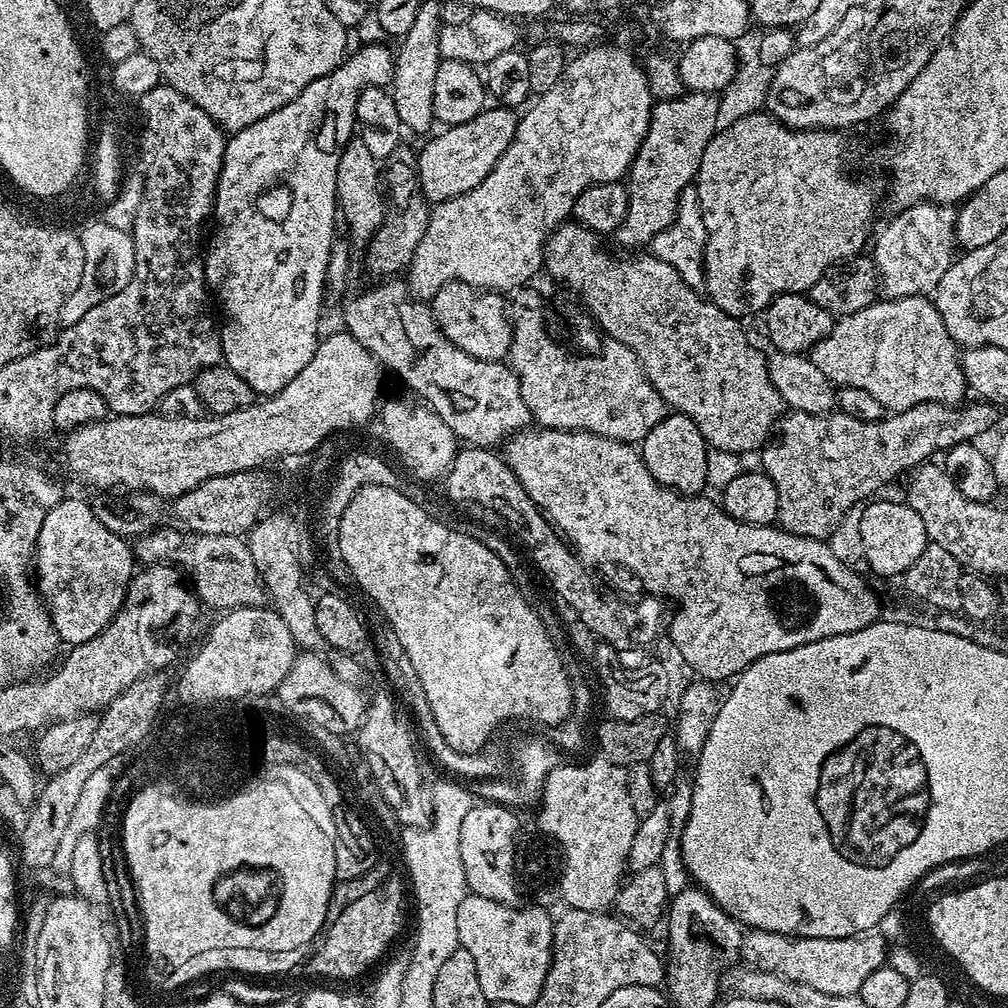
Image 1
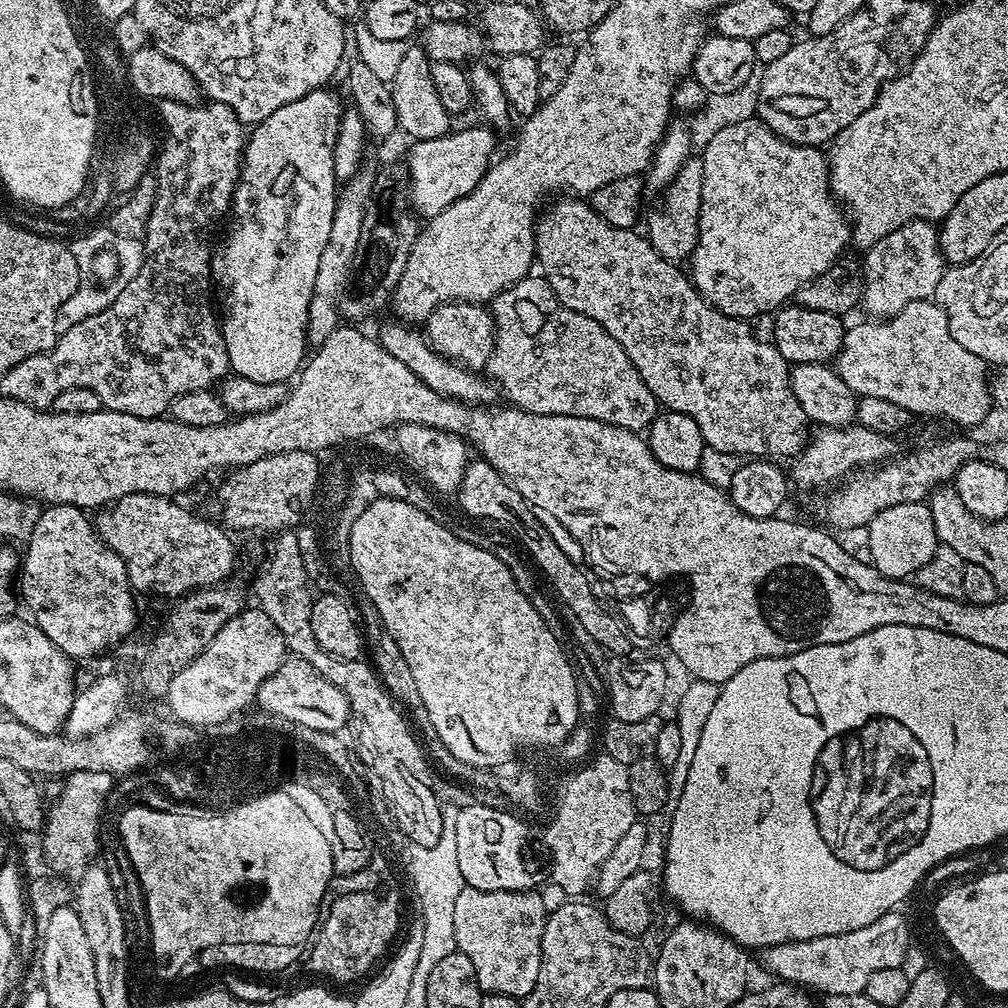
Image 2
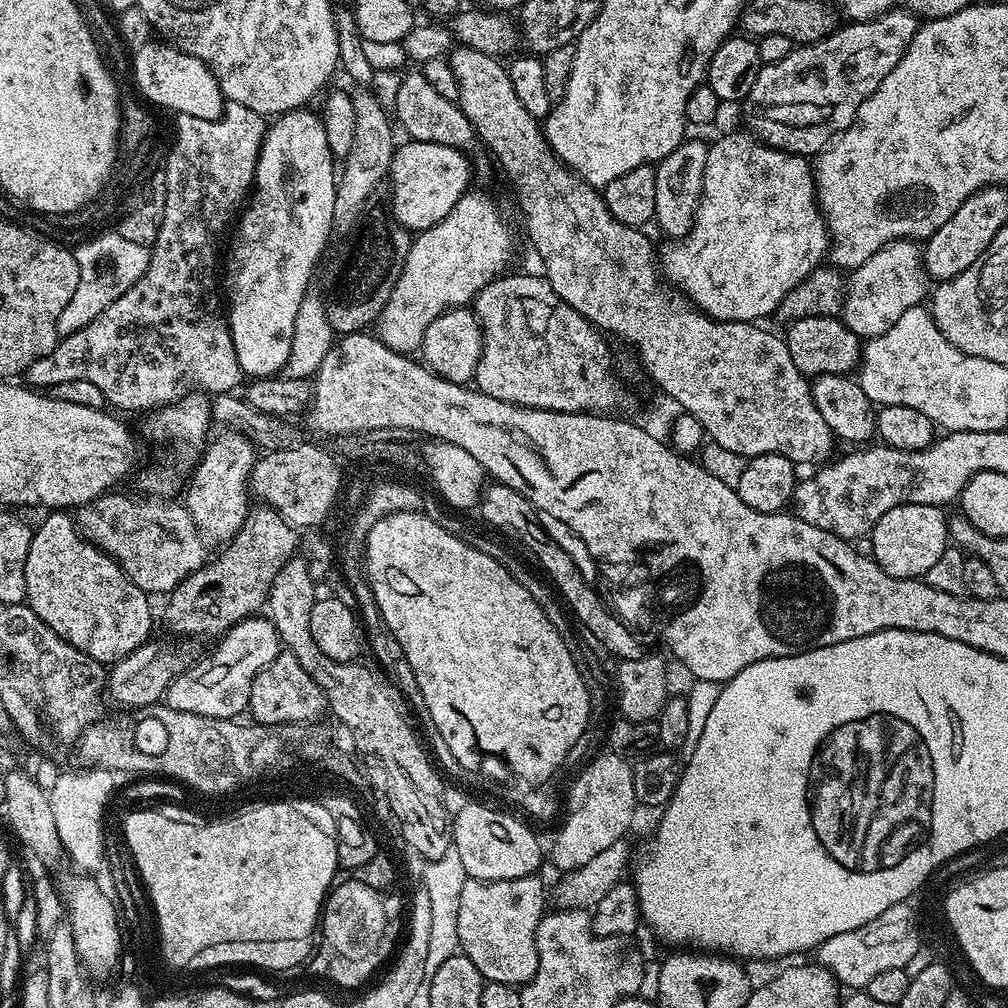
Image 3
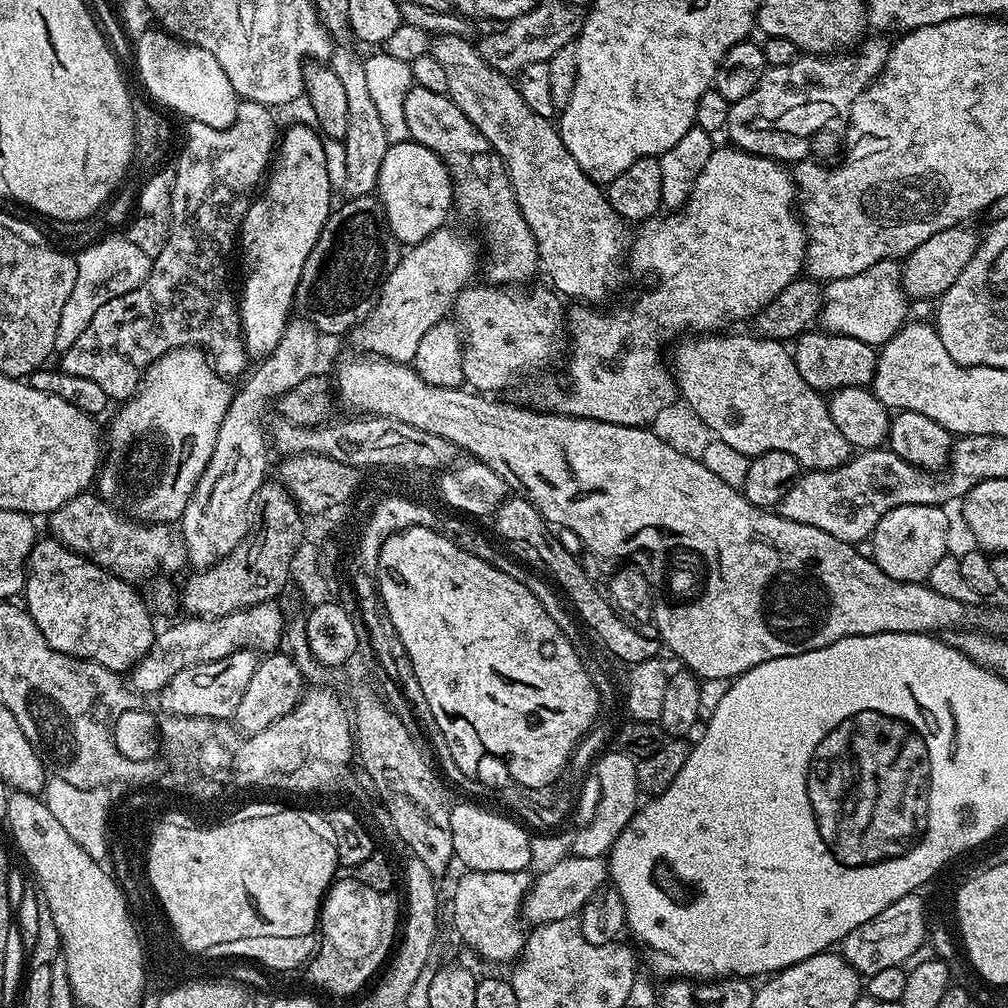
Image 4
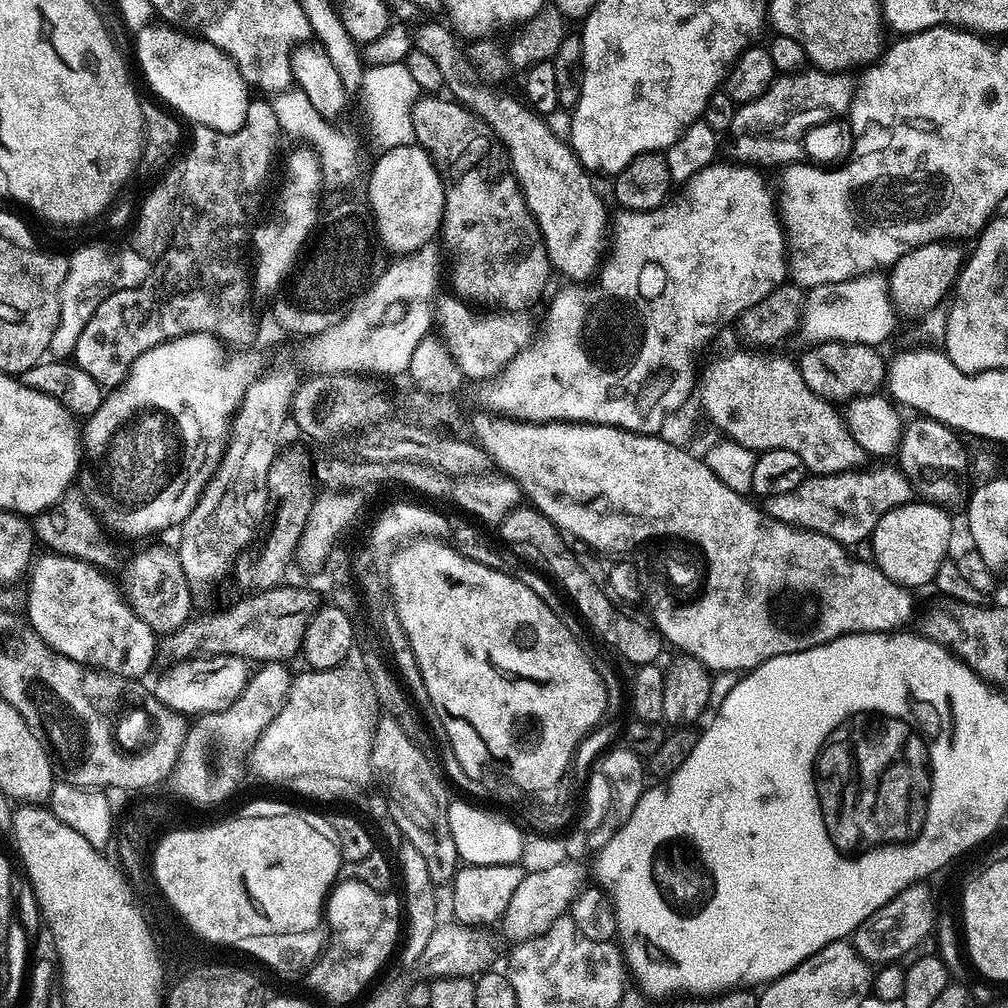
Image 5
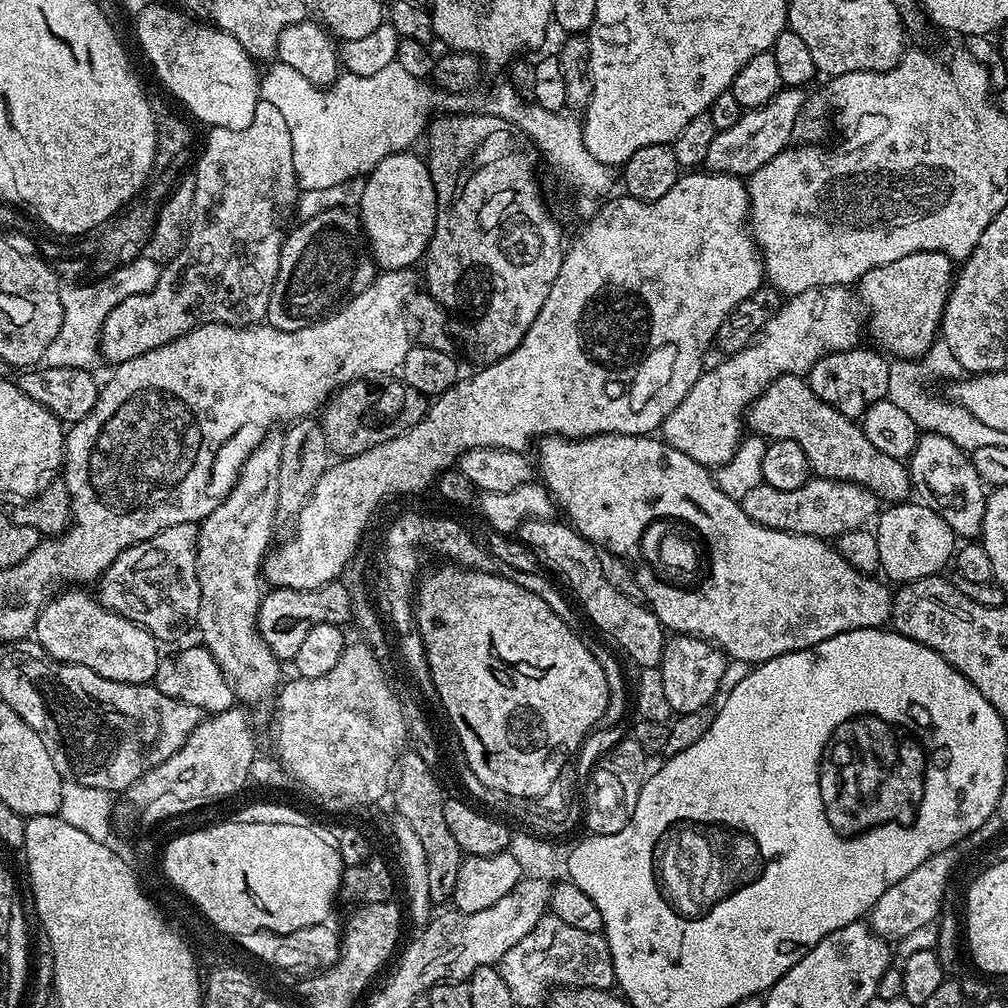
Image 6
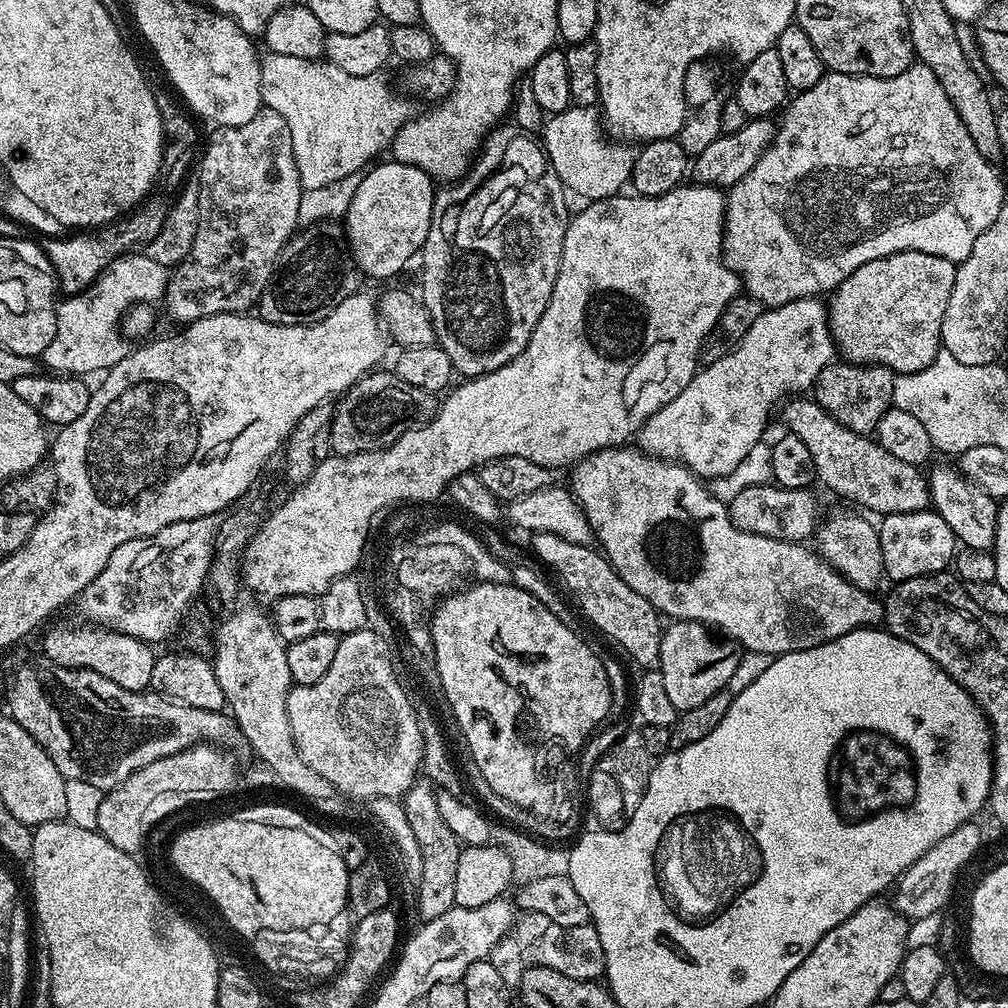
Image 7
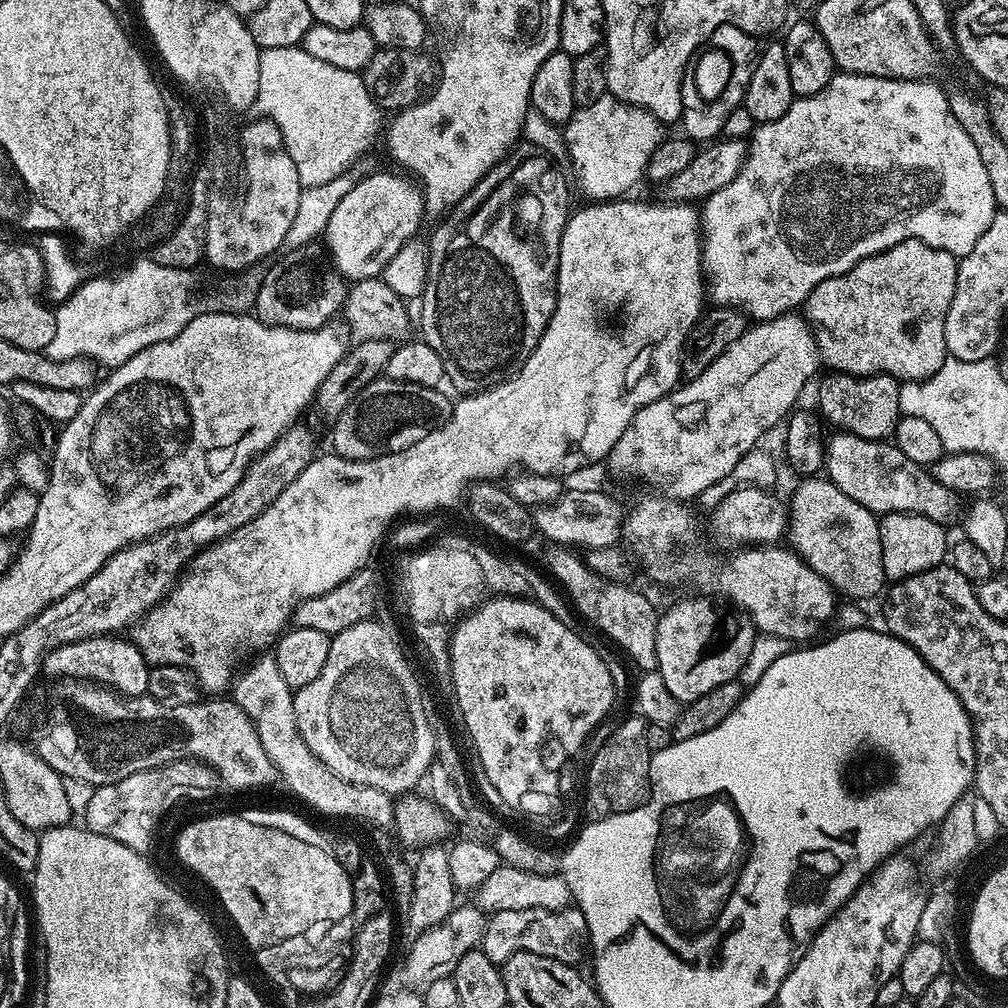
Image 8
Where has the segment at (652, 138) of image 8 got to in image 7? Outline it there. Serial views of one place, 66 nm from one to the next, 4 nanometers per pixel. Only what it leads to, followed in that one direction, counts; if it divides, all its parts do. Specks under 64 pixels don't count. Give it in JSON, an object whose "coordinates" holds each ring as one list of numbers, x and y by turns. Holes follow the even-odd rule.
{"coordinates":[[570,106,565,112,553,112,543,122,542,143,544,151,548,153,548,161,554,166,558,178,563,182,565,189,576,196,581,196,581,201,591,202,601,200,607,196,615,196,620,188,629,183,632,178,633,149,623,148,620,144,611,144,607,140,605,125,602,116,595,107,577,108]]}

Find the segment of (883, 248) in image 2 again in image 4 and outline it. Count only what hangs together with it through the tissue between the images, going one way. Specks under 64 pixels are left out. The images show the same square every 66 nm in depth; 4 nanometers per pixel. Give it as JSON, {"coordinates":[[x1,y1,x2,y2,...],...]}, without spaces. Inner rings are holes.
{"coordinates":[[895,259,883,260,870,270,862,274,854,274,850,278,841,280,829,280,822,288,822,307,819,311,818,320,827,331,837,332,850,338,858,338,858,342,866,342,873,346,883,346,894,334,900,331,906,323,904,315,908,312,909,301,906,299,902,287,902,268]]}

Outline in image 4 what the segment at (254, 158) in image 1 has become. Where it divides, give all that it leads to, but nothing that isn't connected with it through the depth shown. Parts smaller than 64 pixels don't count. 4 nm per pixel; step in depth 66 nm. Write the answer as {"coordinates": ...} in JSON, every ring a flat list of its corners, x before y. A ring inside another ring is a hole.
{"coordinates":[[293,123,291,127,285,132,283,129,278,140,278,155,267,173,262,195,248,208,238,233,242,248,244,244,244,264,248,267,248,273,244,276,244,289,241,292,239,289,238,292,238,307,244,350,249,357,265,358,278,346,290,321,288,311,293,311,294,308,296,287,302,278,302,266,306,266,306,258,310,250,314,250,314,242,334,208,334,186,326,174,325,141,318,135,315,127,298,123]]}

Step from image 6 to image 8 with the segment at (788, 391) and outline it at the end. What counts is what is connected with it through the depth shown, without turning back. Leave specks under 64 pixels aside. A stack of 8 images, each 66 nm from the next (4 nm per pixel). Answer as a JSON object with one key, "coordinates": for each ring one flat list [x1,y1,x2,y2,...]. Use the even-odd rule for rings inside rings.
{"coordinates":[[841,431,832,435,836,436,826,440,823,471,838,490,875,514,919,512,939,524,949,523,957,499,949,488,932,479,925,465,910,462,892,442,867,440]]}

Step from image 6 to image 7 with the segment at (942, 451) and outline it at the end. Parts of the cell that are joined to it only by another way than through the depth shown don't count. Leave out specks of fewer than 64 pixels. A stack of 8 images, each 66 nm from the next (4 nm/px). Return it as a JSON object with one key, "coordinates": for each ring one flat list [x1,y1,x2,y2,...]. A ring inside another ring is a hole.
{"coordinates":[[955,463,935,464,926,472,931,507,942,518,946,518,946,526,950,526,950,530,963,547,989,551,996,537,998,501,967,480]]}

